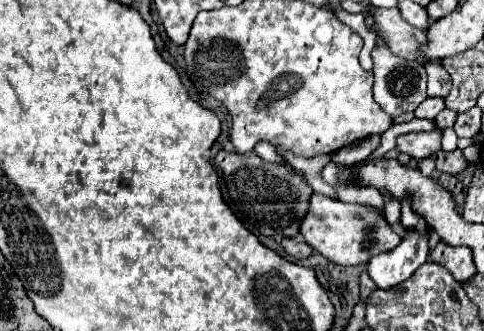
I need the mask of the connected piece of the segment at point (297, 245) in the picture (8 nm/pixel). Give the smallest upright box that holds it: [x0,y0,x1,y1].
[280,238,312,260]

